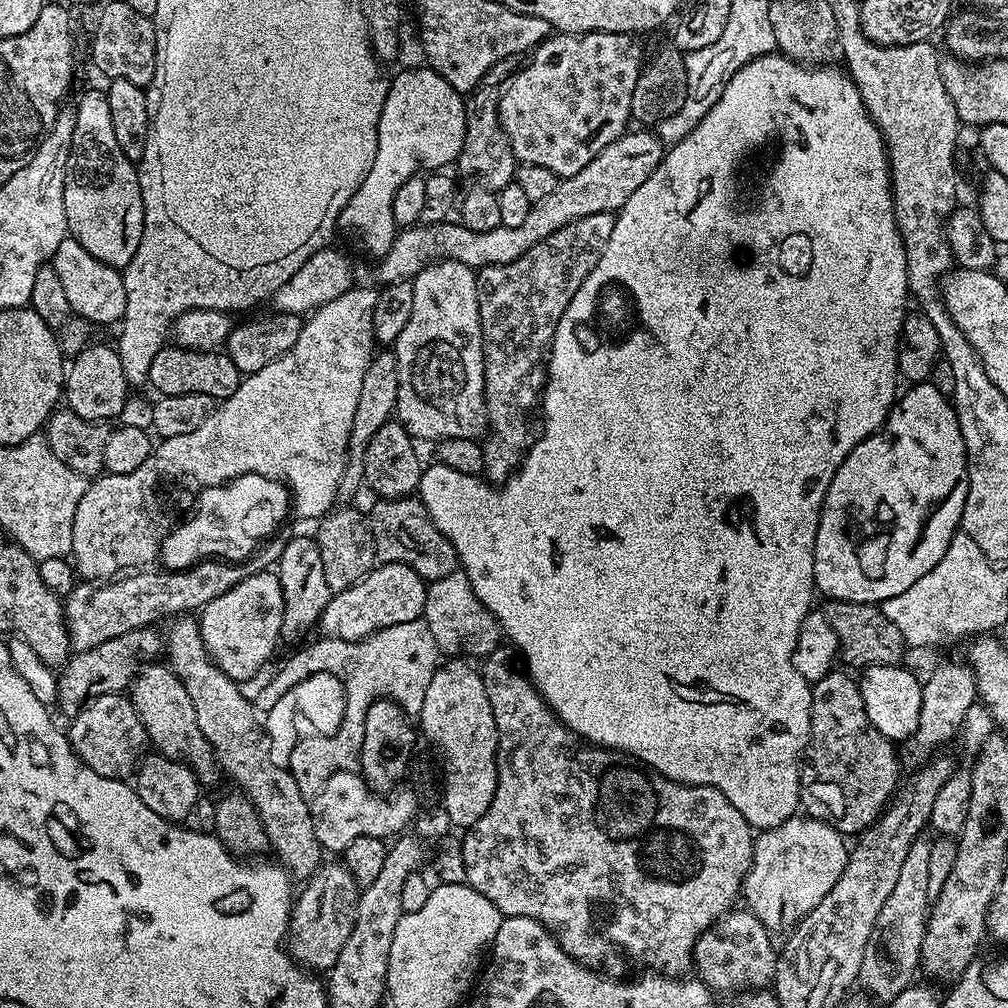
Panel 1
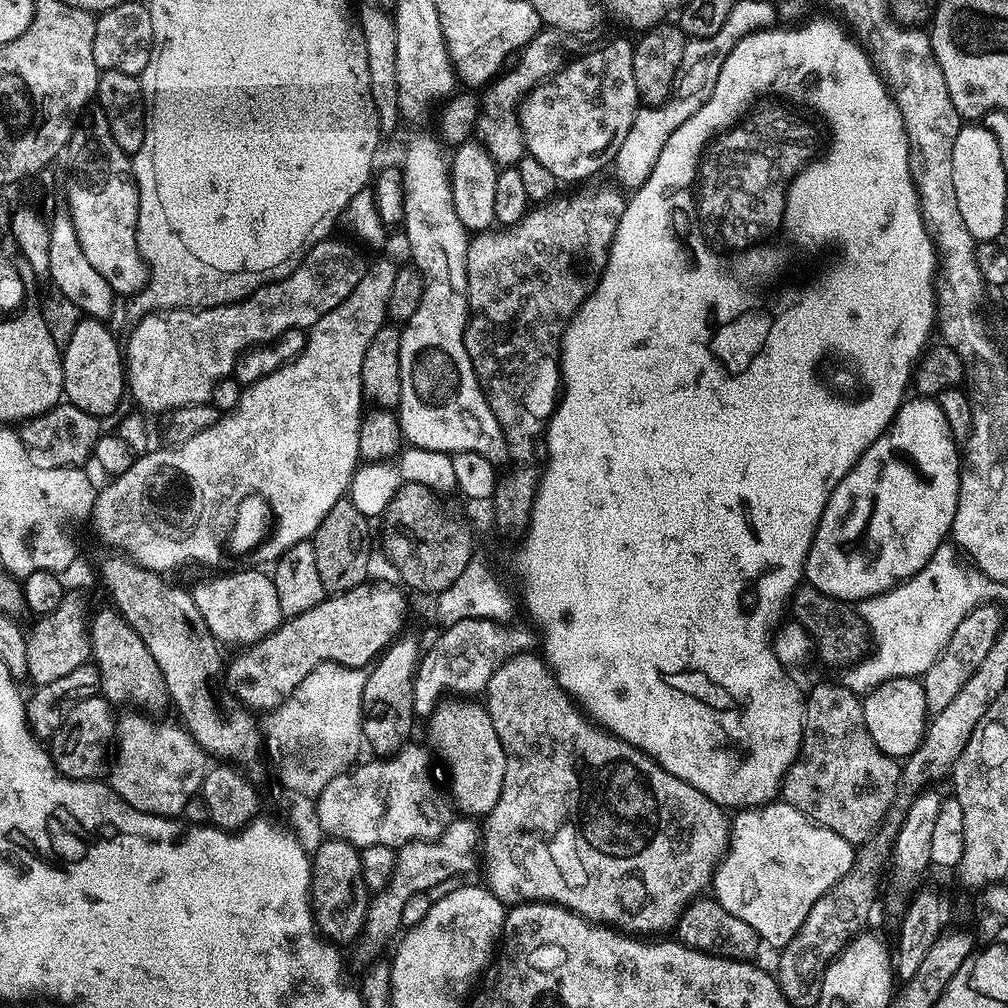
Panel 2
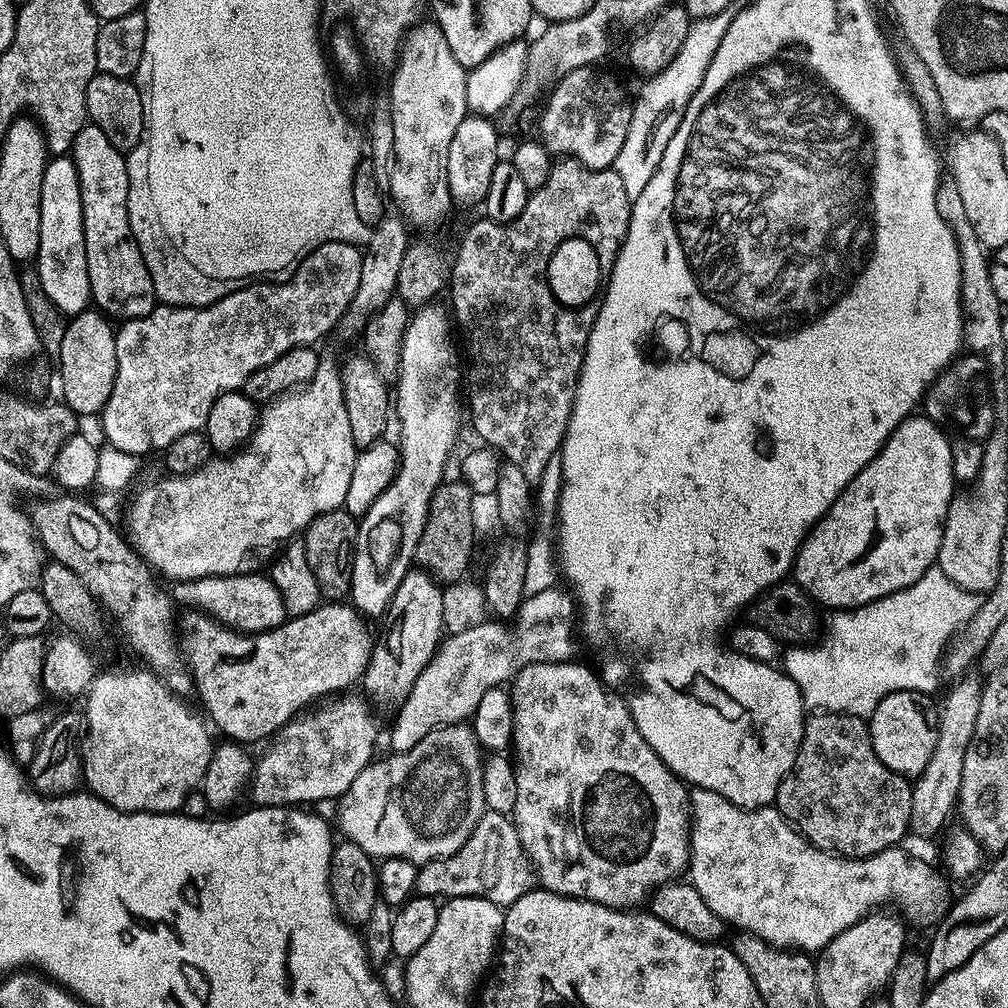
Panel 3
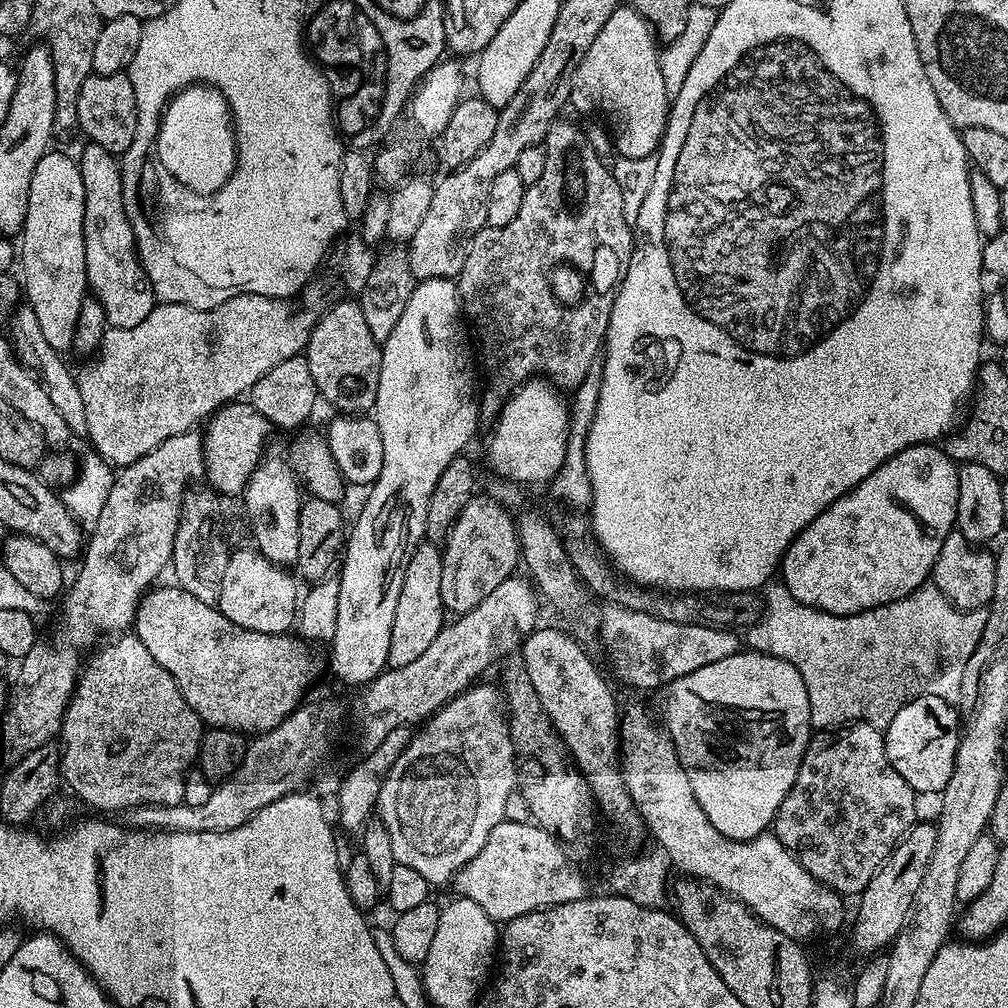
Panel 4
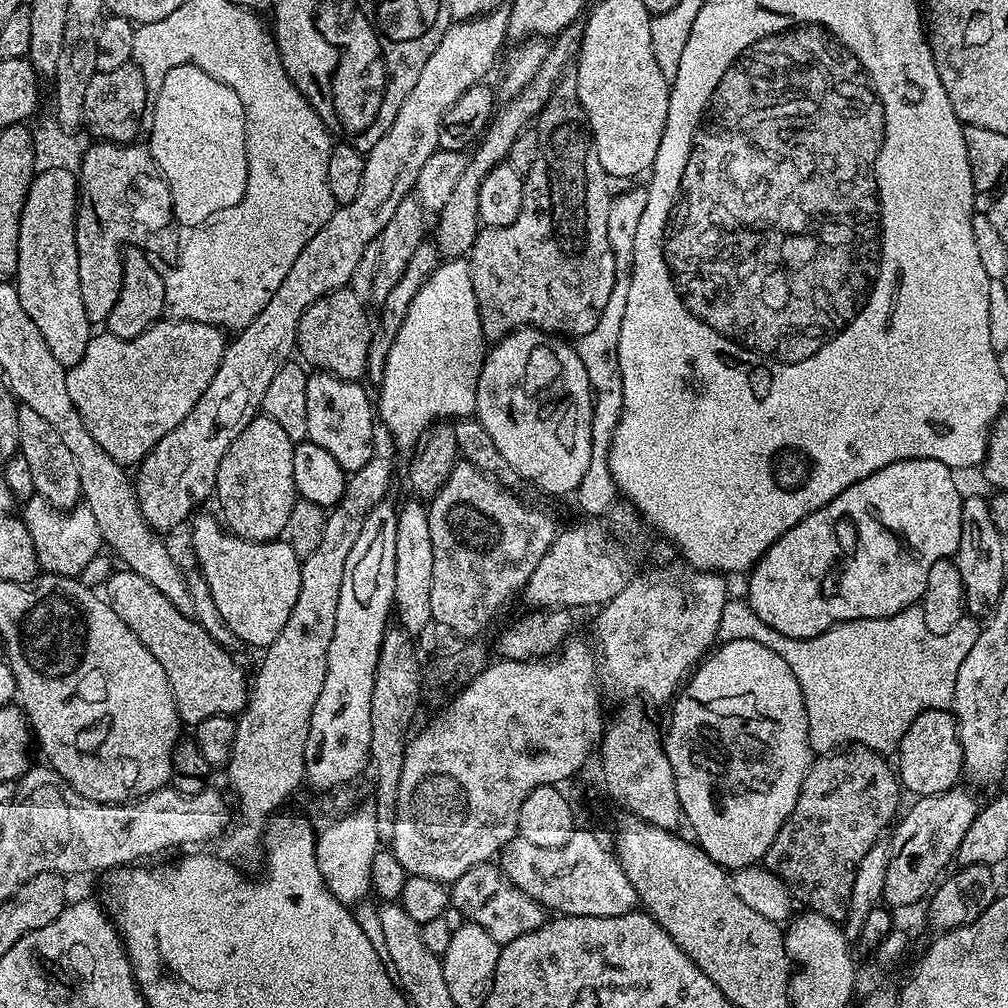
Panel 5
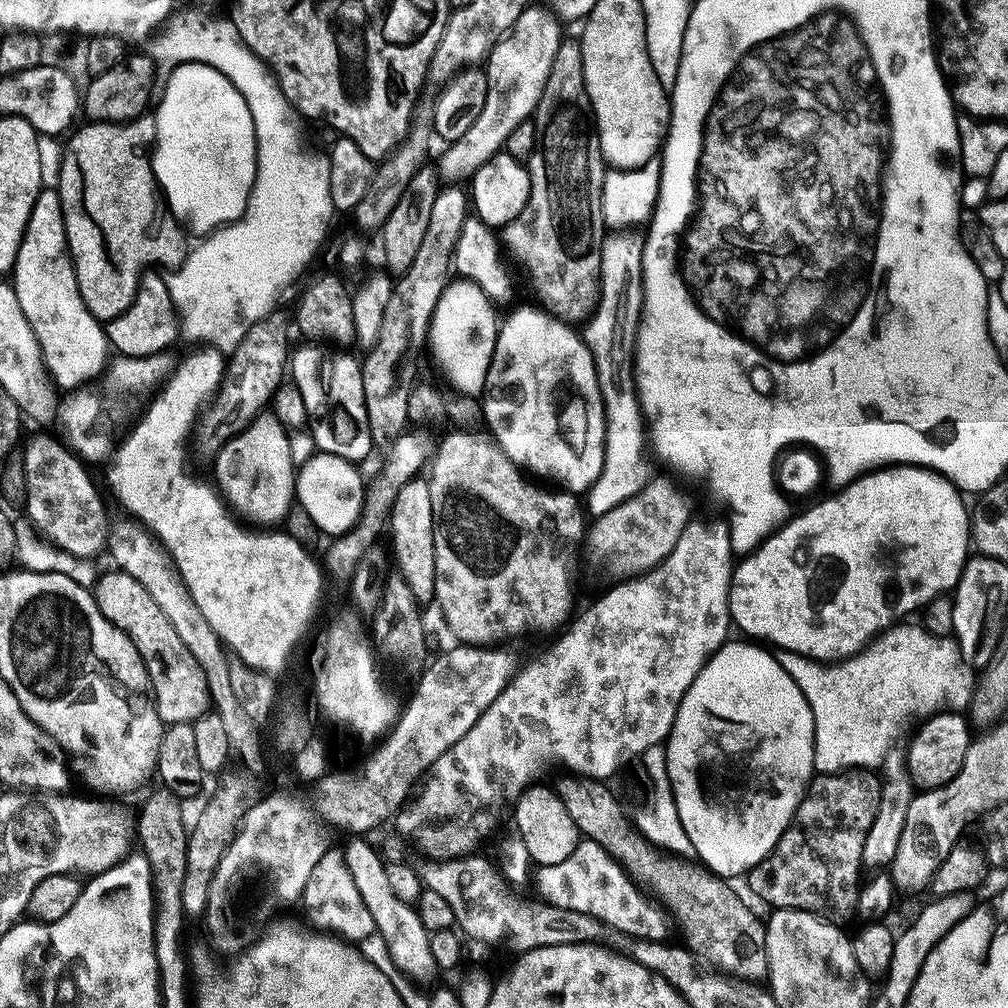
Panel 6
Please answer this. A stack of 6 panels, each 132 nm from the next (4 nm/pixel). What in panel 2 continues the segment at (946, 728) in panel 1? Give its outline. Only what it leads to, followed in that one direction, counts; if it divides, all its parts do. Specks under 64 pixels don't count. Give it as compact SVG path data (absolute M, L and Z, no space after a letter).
M995 603L979 604L977 608L970 610L970 614L966 614L966 618L958 622L958 630L950 634L950 642L946 642L946 646L940 651L938 658L930 666L930 670L924 672L922 683L929 713L935 714L940 712L944 706L950 706L954 694L958 694L958 690L966 686L970 674L978 670L982 658L986 658L990 646L994 646L994 638L1001 628L1005 627L1006 620L1000 617L999 610L1001 611Z

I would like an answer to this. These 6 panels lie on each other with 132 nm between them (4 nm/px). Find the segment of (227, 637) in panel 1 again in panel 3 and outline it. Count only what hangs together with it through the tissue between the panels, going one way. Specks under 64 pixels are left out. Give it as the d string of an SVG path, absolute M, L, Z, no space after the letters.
M264 574L207 576L187 582L176 582L171 587L170 592L177 605L184 604L180 606L191 606L206 612L228 627L235 628L237 632L269 632L286 619L282 594L278 594L272 579Z

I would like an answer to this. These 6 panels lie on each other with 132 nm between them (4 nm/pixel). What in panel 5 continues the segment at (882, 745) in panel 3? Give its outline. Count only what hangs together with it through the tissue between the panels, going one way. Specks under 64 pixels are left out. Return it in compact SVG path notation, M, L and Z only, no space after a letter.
M931 708L918 718L906 730L906 734L901 738L898 745L900 752L900 768L898 764L898 779L905 793L913 792L913 797L933 796L949 792L950 789L957 787L961 783L964 771L964 751L960 745L960 735L956 732L956 722L951 711L942 708Z

